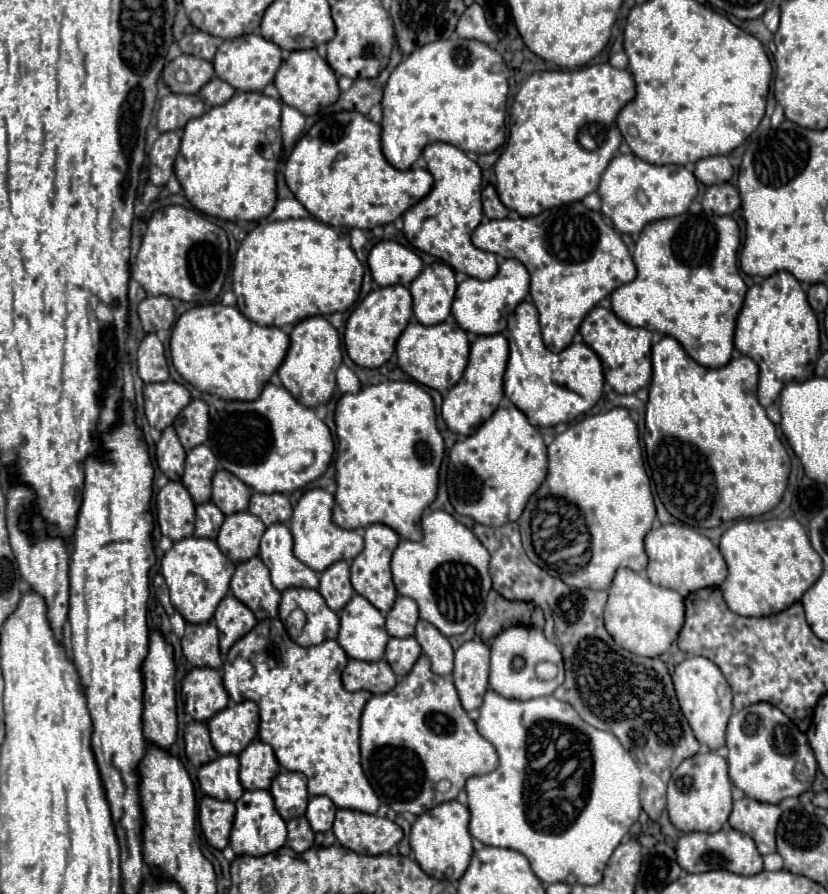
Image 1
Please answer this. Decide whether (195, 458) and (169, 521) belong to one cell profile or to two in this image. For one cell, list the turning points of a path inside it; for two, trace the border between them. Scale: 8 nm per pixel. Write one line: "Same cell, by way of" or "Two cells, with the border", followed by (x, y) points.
Two cells, with the border (181, 481), (192, 496), (195, 504)

